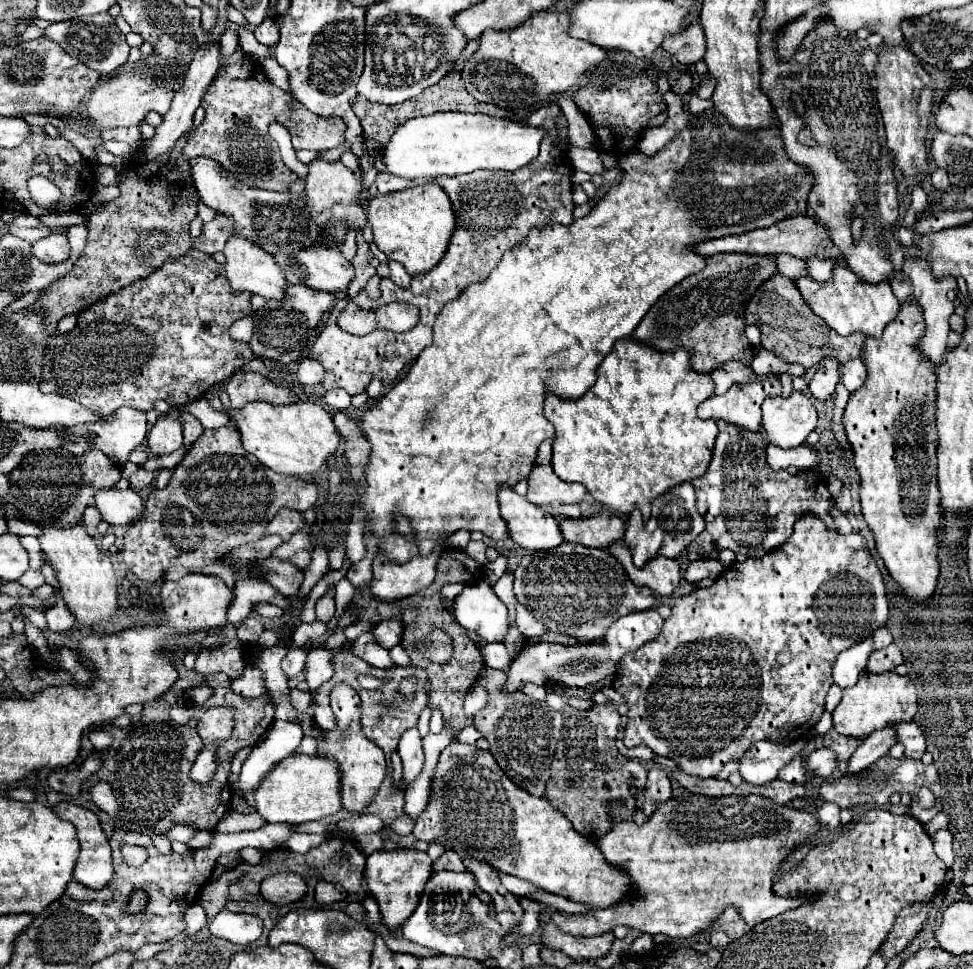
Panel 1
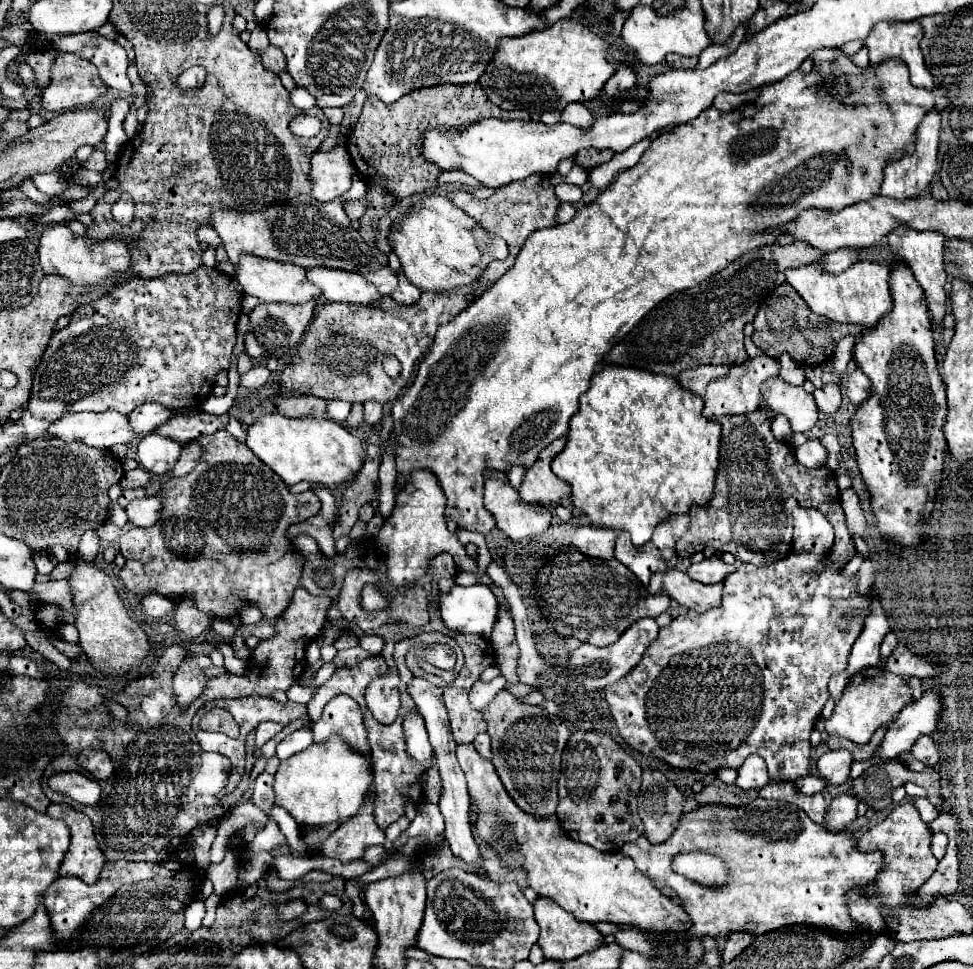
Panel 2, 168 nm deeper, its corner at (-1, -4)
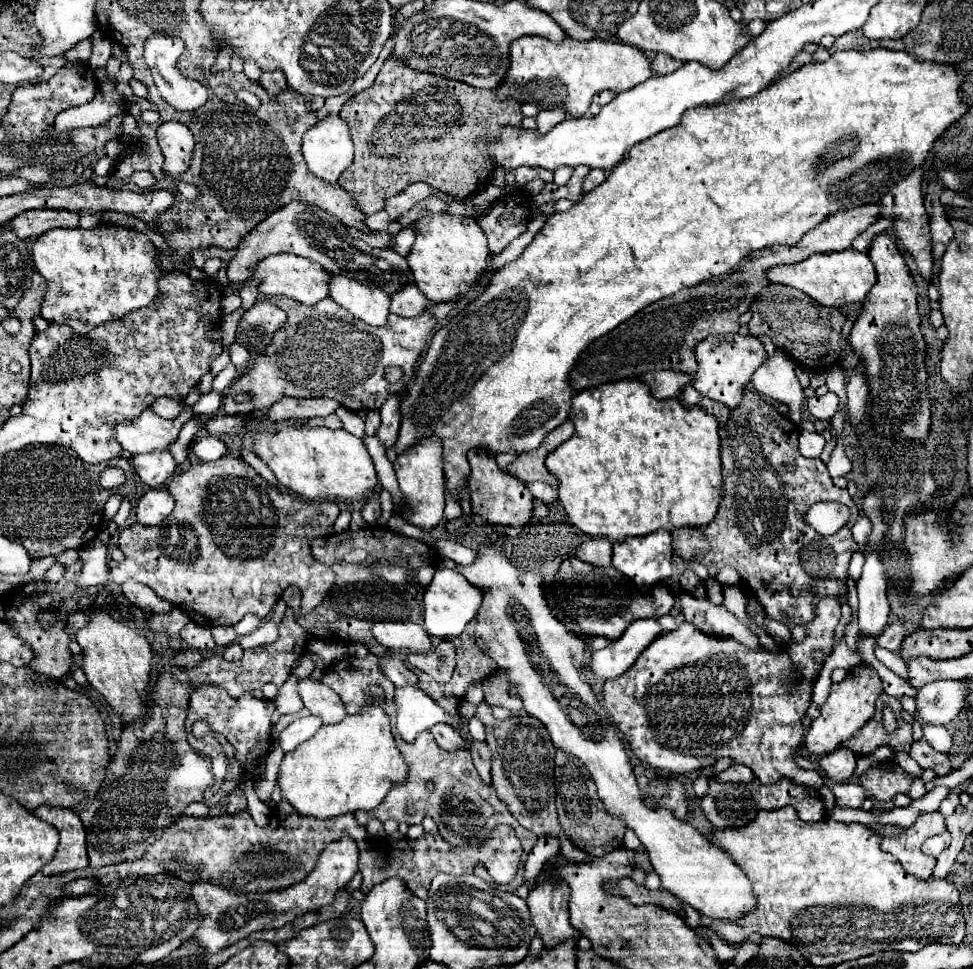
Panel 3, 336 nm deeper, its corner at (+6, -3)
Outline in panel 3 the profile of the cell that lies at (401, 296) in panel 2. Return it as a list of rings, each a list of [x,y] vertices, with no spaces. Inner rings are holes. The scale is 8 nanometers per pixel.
[[[412,283],[412,285],[408,285],[408,289],[402,289],[400,293],[392,295],[390,311],[400,317],[418,317],[424,313],[426,305],[428,305],[428,299]]]

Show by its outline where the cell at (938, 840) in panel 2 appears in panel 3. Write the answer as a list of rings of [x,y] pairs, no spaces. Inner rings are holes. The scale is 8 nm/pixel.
[[[948,831],[936,835],[936,837],[930,837],[924,841],[922,845],[922,853],[926,855],[932,855],[932,857],[938,857],[946,847],[950,845],[950,837],[948,837]]]

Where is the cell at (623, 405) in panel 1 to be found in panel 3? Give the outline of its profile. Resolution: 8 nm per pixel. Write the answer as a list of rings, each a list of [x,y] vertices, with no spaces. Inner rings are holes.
[[[624,379],[624,381],[616,381],[616,383],[608,383],[608,385],[598,385],[596,389],[584,389],[584,393],[576,393],[572,397],[570,419],[574,421],[576,431],[568,441],[558,445],[558,449],[554,449],[546,457],[546,467],[560,479],[560,501],[564,505],[564,511],[568,513],[570,521],[580,531],[584,531],[590,537],[606,537],[612,543],[618,543],[618,541],[624,541],[626,537],[644,537],[658,529],[672,531],[672,529],[680,529],[680,527],[704,527],[714,519],[714,515],[724,499],[724,481],[722,481],[722,461],[720,461],[718,419],[714,415],[706,413],[706,409],[692,411],[692,409],[684,409],[678,399],[654,399],[652,395],[648,395],[648,389],[644,389],[642,381]]]

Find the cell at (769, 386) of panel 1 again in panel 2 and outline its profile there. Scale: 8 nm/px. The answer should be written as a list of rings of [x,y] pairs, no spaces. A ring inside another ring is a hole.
[[[761,354],[757,358],[751,358],[749,362],[745,362],[743,366],[733,366],[729,378],[721,378],[715,380],[707,386],[707,392],[703,396],[705,408],[703,408],[703,416],[711,418],[711,416],[723,416],[723,414],[751,414],[759,408],[759,388],[767,378],[775,378],[779,374],[779,360],[769,358],[767,354]]]

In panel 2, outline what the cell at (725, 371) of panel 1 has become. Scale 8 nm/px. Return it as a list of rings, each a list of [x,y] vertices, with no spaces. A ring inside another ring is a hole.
[[[697,366],[695,370],[687,370],[687,374],[679,374],[677,380],[679,384],[683,384],[683,388],[693,390],[695,394],[703,396],[705,394],[705,386],[715,380],[715,378],[725,378],[729,374],[731,366]]]

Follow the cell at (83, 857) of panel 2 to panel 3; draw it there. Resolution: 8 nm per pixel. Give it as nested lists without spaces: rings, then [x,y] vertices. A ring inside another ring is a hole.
[[[40,805],[34,811],[36,817],[50,823],[60,833],[60,845],[50,863],[42,867],[44,875],[58,875],[74,869],[88,867],[88,853],[86,853],[86,831],[80,817],[70,809]]]

